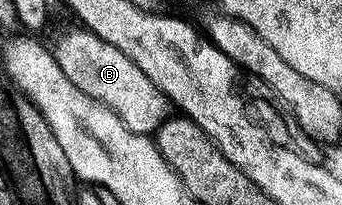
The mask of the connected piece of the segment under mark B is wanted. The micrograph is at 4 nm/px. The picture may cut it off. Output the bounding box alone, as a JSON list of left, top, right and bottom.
[53,27,172,134]

